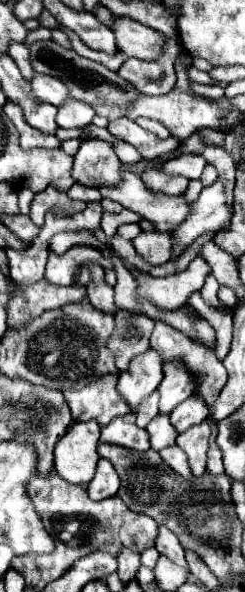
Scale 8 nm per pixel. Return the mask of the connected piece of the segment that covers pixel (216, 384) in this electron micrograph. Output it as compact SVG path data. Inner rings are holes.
M158 321L156 329L152 333L152 349L158 351L164 359L164 363L180 359L198 375L202 397L208 405L214 405L216 397L220 395L228 373L224 365L216 359L214 351L206 351L202 345L196 345L186 337L182 331L168 327L166 323Z

